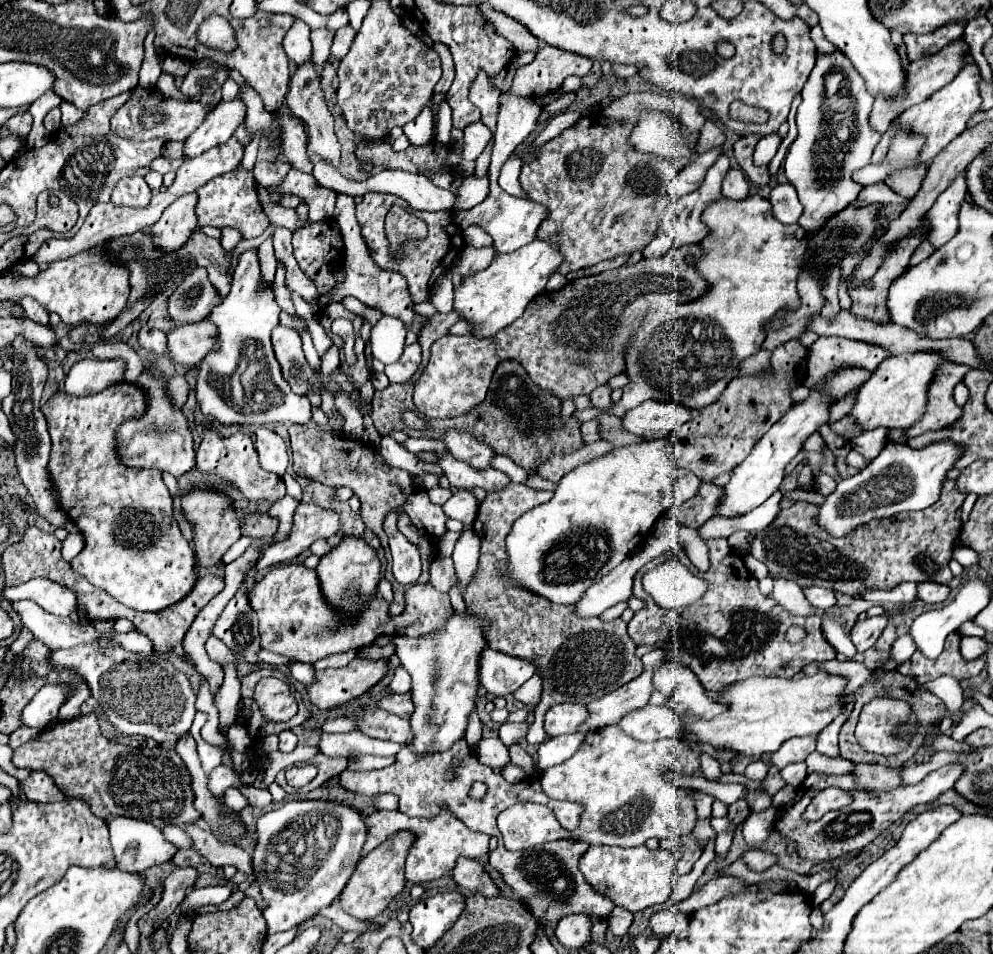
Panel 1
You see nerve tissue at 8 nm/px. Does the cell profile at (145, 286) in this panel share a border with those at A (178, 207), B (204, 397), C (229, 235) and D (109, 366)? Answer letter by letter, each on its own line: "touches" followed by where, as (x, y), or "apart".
A: touches (162, 250)
B: touches (230, 286)
C: touches (223, 245)
D: apart

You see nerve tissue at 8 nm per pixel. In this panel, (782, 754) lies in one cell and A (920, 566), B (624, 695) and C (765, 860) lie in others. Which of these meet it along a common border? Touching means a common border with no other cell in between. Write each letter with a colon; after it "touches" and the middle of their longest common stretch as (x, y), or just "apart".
A: apart
B: apart
C: apart

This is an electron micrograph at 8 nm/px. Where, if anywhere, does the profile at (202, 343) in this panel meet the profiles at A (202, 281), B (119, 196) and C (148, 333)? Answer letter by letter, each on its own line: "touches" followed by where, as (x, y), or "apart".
A: touches (190, 322)
B: apart
C: touches (167, 341)

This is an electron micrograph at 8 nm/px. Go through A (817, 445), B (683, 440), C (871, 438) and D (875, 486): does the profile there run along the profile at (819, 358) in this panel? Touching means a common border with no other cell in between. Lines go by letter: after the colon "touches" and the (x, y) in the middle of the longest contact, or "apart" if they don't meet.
A: apart
B: touches (806, 366)
C: apart
D: apart

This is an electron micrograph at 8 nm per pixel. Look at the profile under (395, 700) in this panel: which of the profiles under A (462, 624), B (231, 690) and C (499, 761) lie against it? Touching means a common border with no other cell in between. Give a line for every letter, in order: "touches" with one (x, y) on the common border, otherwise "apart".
A: touches (413, 705)
B: apart
C: apart

